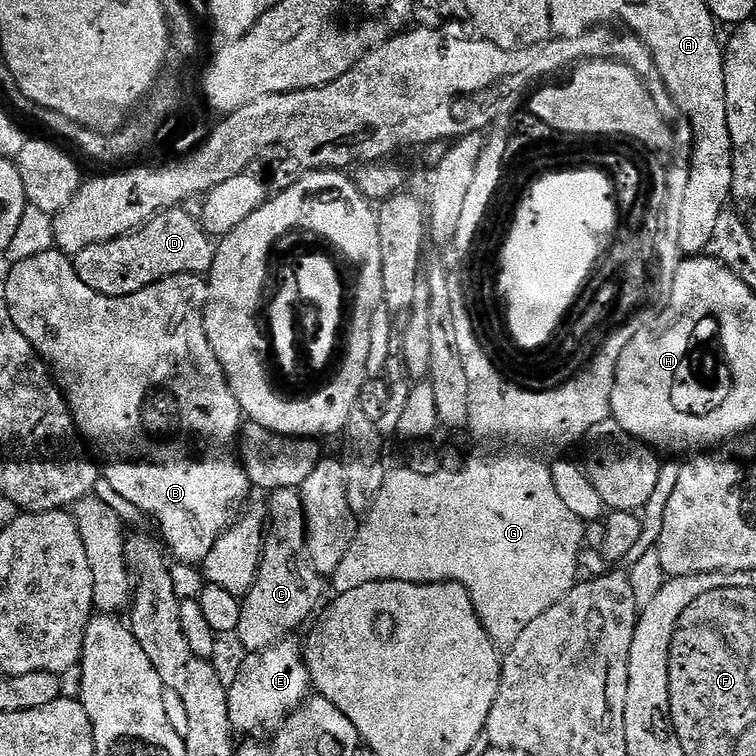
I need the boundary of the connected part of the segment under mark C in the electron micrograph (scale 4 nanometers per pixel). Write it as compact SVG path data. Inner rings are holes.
M279 488L271 493L269 504L266 504L266 531L264 534L264 551L260 557L260 569L256 580L247 596L243 597L241 621L234 635L242 642L248 654L265 652L278 642L289 639L295 628L300 628L312 616L312 611L320 604L320 577L312 568L306 555L306 537L304 534L304 507L299 491L294 488Z

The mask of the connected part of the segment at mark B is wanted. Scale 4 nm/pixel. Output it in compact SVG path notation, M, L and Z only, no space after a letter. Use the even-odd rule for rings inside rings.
M55 250L38 254L38 258L26 258L26 262L18 262L7 270L8 285L5 286L2 296L8 301L10 318L14 318L14 326L18 326L22 334L26 334L26 338L34 345L36 353L47 363L56 383L60 385L60 391L64 393L64 399L68 402L72 420L76 423L77 432L93 449L96 447L104 455L103 479L108 480L113 490L122 494L122 498L126 498L126 502L134 502L134 506L138 506L141 514L147 519L149 516L160 527L160 536L165 544L163 547L169 553L172 551L184 564L201 565L210 554L210 550L215 548L221 534L232 527L238 513L245 507L244 499L247 498L248 492L250 493L244 465L233 455L234 445L242 427L240 403L230 390L226 374L210 346L210 338L206 338L204 306L208 303L207 279L200 274L183 272L159 280L148 288L138 290L132 296L103 296L90 290L90 286L86 286L86 282L78 278L75 263L64 253Z

